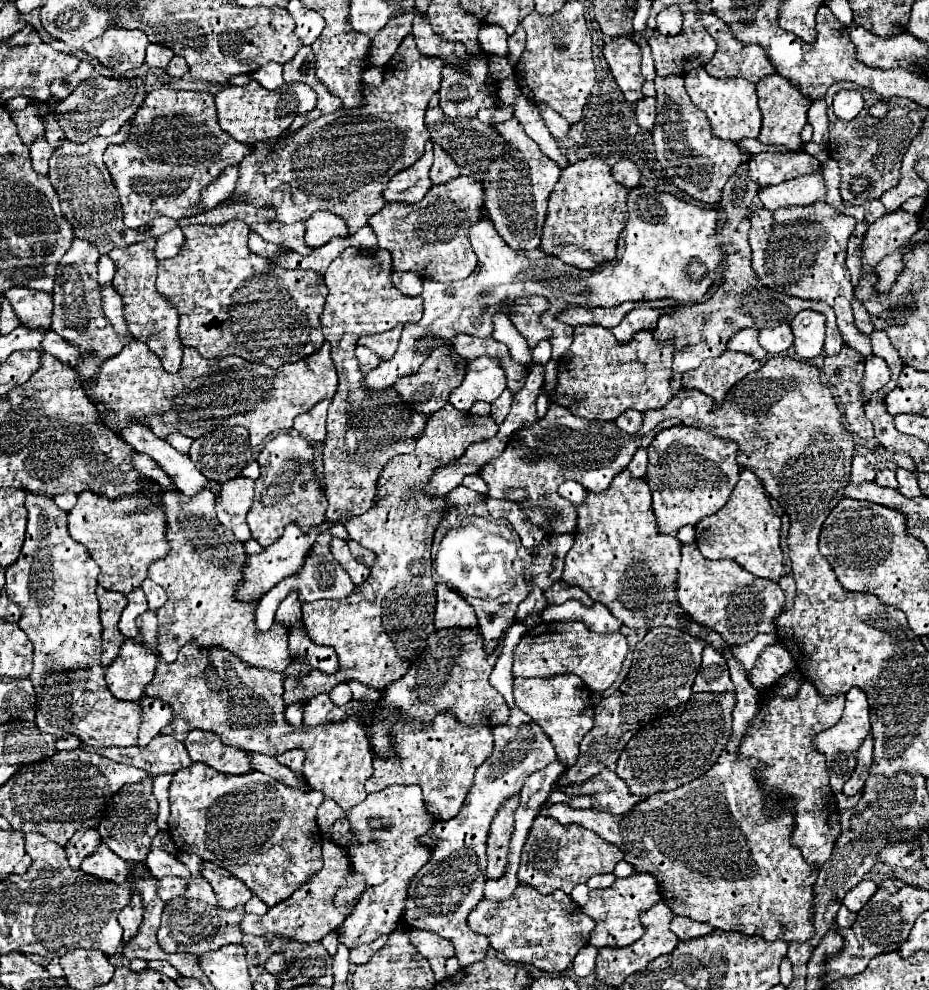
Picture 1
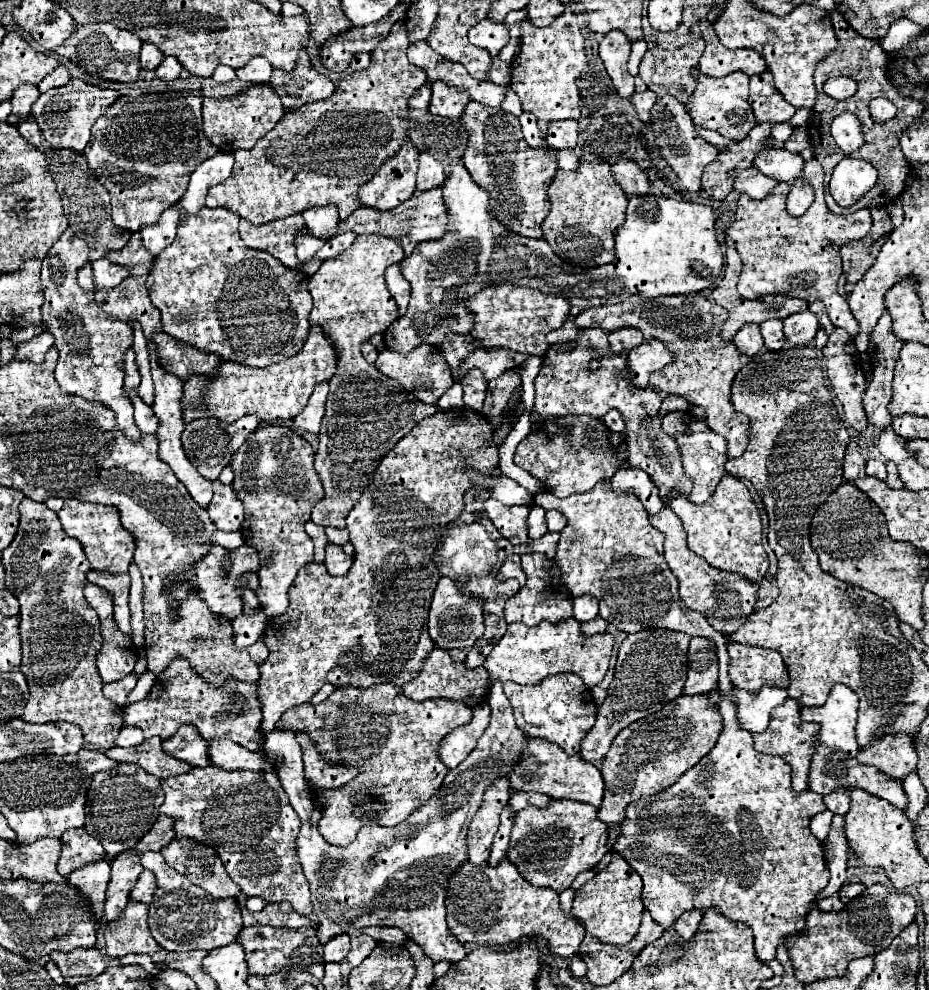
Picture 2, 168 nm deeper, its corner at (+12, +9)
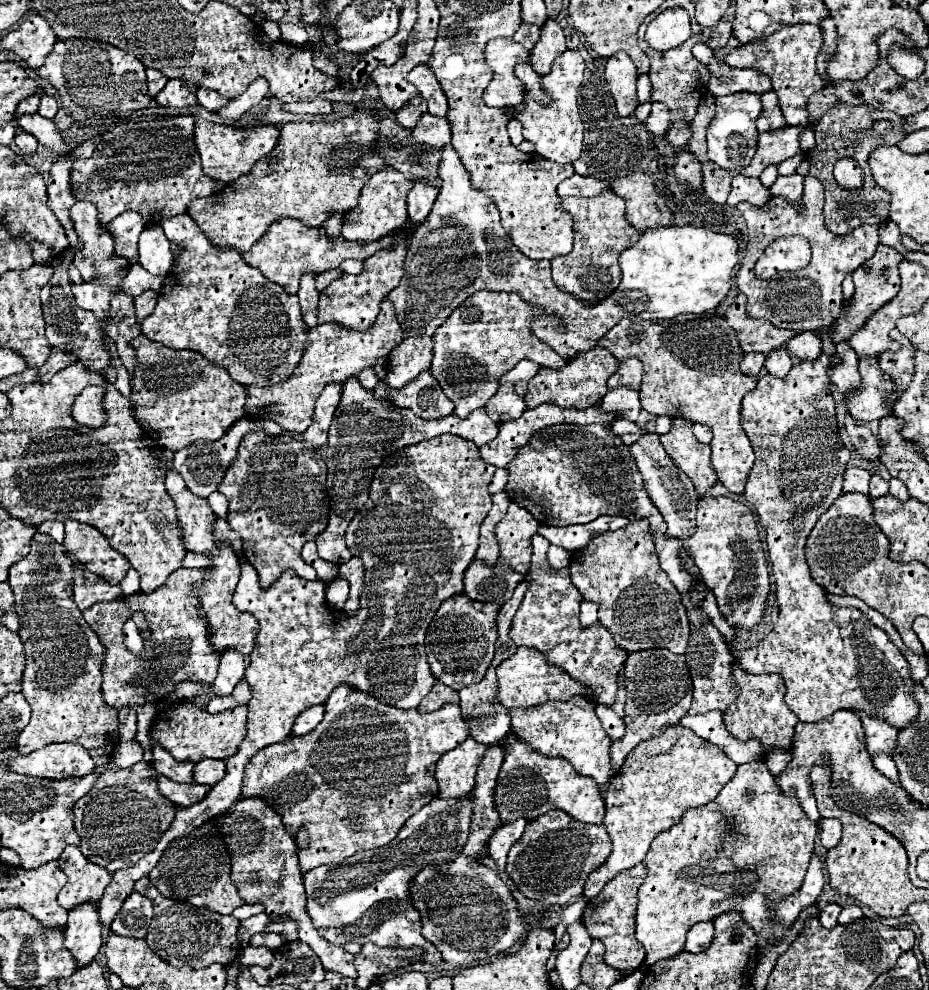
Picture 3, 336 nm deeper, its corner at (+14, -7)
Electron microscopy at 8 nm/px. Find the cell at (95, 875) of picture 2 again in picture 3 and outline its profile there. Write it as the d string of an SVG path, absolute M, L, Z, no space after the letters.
M82 904L68 912L64 946L68 946L72 958L78 960L78 968L88 966L96 958L102 946L102 932L96 904Z

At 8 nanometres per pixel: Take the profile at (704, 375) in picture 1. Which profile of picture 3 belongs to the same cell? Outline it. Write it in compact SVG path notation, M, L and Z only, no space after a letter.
M706 312L704 316L680 314L660 322L640 320L636 316L622 318L598 346L610 350L618 360L638 358L644 364L640 402L646 412L688 418L712 428L712 468L730 492L742 494L754 464L754 450L740 424L740 410L742 398L756 388L758 378L740 372L744 350L728 322L716 312Z

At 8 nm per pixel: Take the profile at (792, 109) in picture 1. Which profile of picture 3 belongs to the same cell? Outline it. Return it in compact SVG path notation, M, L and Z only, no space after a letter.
M764 92L762 96L762 114L756 120L758 132L774 132L780 128L786 128L786 120L780 112L780 104L776 100L776 92Z

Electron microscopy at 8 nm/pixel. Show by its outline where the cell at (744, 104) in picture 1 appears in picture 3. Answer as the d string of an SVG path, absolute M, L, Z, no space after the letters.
M736 92L716 100L716 116L708 126L708 158L728 172L738 172L750 164L758 146L756 118L762 112L760 96L750 92Z

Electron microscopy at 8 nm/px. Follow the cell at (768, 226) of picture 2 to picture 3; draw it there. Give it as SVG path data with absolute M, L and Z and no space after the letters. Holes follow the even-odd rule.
M806 176L804 194L802 194L800 202L796 202L796 204L790 204L780 196L778 198L772 196L760 208L746 204L746 202L740 202L736 206L748 224L748 242L746 242L748 248L744 252L742 266L736 276L738 290L748 296L748 306L746 306L748 316L764 318L778 328L788 328L794 332L824 330L830 324L834 324L834 320L840 316L840 312L842 312L842 280L846 278L846 274L854 272L858 266L862 266L866 260L870 260L874 256L874 252L880 244L879 225L864 224L844 236L832 234L824 224L823 206L822 182L812 176ZM792 234L800 234L810 240L812 256L808 266L800 271L784 271L769 279L758 280L754 276L754 264L760 258L760 254L764 252L764 242L772 242L776 238L792 236Z

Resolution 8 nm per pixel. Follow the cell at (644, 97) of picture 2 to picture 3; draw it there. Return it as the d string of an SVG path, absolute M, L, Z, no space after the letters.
M652 102L652 114L648 116L648 120L646 120L646 128L652 132L652 134L656 134L656 136L664 136L666 132L668 132L668 128L670 128L670 112L668 112L668 108L664 106L664 104L660 104L660 102Z

